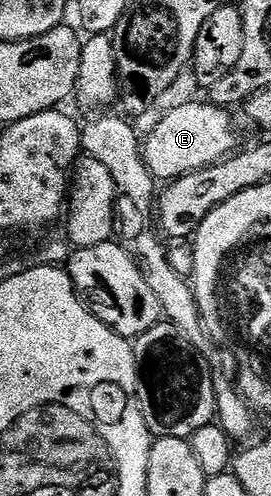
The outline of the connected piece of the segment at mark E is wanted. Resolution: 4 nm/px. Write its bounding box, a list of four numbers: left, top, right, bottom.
[141,99,240,183]

